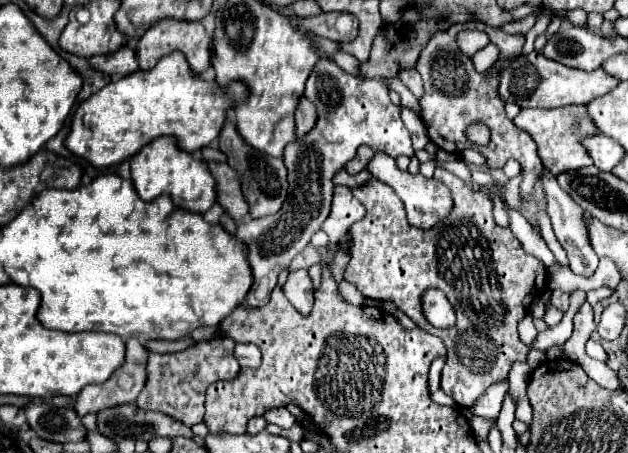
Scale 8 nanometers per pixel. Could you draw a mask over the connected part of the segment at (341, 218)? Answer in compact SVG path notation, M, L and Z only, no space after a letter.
M336 186L333 193L331 210L326 222L322 224L322 230L328 234L328 248L336 248L346 236L351 227L350 224L361 220L366 215L364 206L350 194L350 188Z

